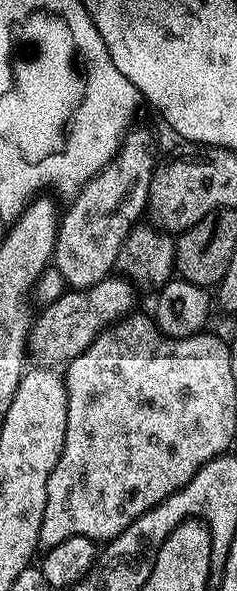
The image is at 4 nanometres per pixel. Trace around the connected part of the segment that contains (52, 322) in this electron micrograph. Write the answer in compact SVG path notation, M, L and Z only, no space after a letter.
M112 275L106 277L101 283L97 283L88 289L71 289L63 293L61 299L54 301L52 305L42 310L43 314L34 318L29 338L29 349L32 354L44 357L44 362L59 363L64 359L70 359L81 355L94 343L104 331L111 328L117 321L122 321L136 308L136 286L130 280L122 276Z

